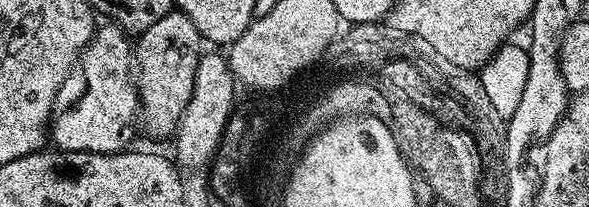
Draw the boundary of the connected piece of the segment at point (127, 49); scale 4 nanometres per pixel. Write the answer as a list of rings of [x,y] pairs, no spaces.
[[[101,24],[94,28],[93,37],[79,58],[79,73],[81,69],[85,90],[77,106],[65,109],[61,114],[58,112],[51,121],[51,141],[65,153],[119,153],[128,150],[133,141],[133,124],[136,126],[139,121],[135,53],[130,38],[117,25]]]

